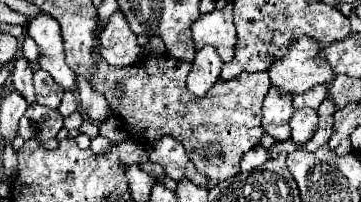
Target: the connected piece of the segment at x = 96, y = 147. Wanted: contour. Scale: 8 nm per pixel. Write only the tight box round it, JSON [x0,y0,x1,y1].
[91,136,113,154]

